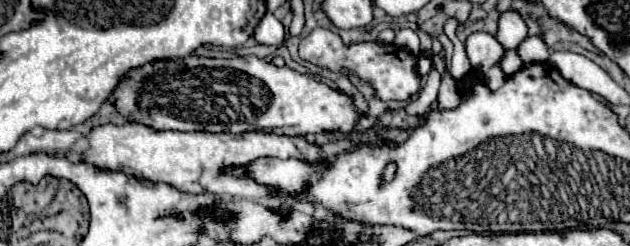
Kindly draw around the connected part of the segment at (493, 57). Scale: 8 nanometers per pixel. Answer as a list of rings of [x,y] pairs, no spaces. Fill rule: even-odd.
[[[487,33],[469,35],[469,39],[465,41],[465,47],[467,47],[467,57],[471,65],[481,67],[481,71],[487,71],[489,67],[497,65],[503,55],[503,47],[497,43],[493,35],[487,35]]]

